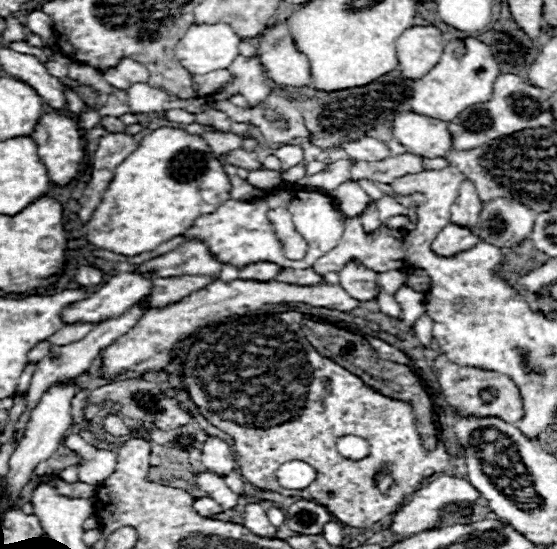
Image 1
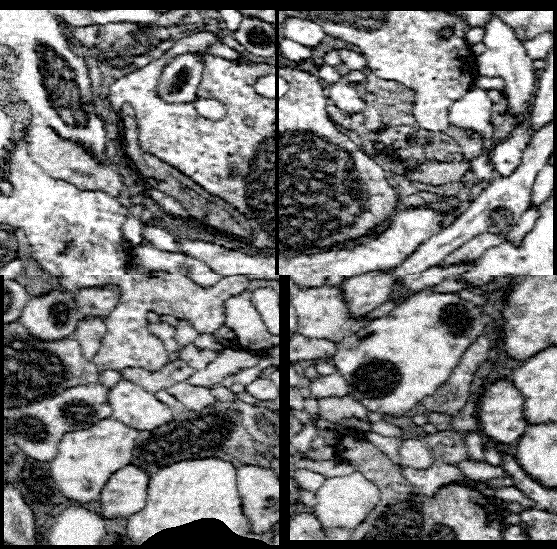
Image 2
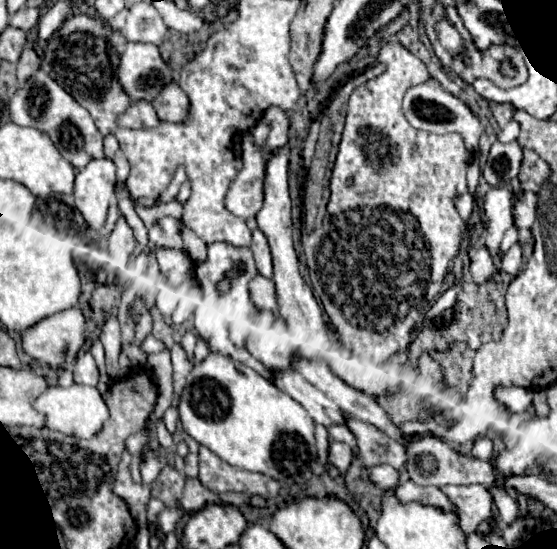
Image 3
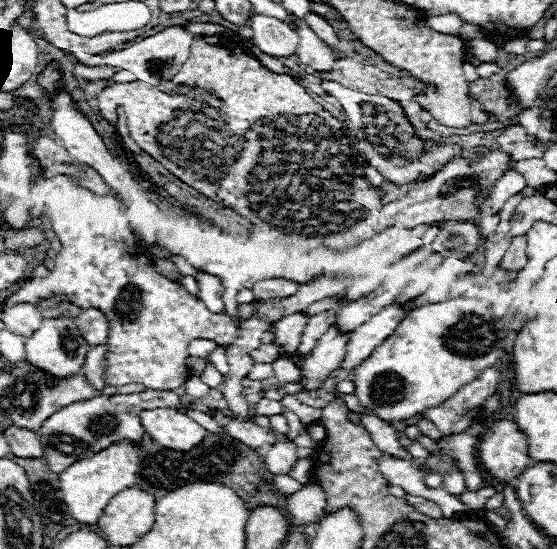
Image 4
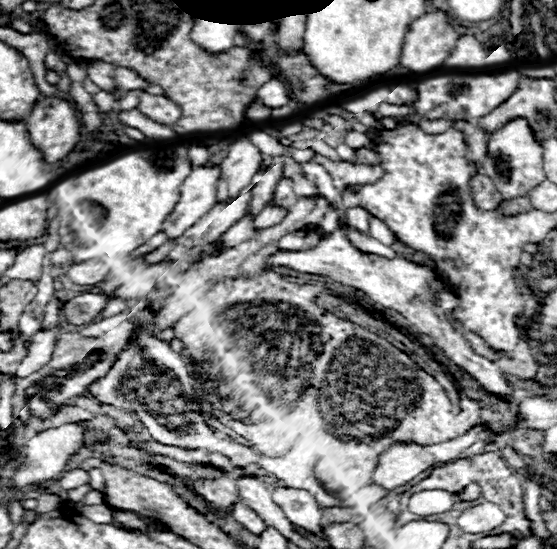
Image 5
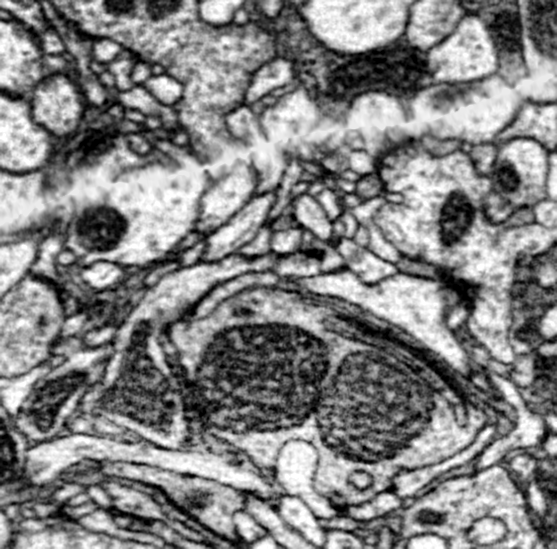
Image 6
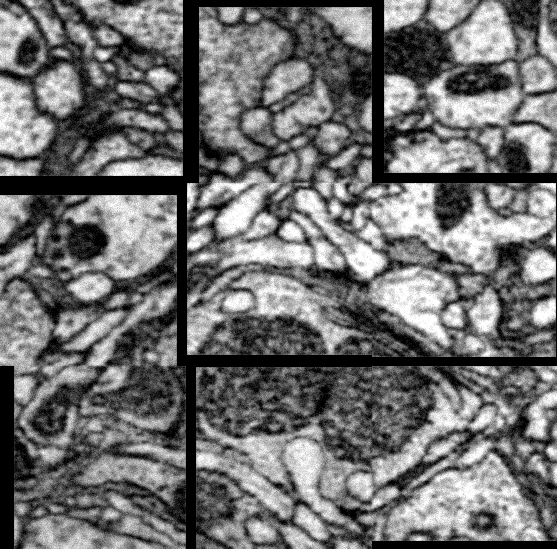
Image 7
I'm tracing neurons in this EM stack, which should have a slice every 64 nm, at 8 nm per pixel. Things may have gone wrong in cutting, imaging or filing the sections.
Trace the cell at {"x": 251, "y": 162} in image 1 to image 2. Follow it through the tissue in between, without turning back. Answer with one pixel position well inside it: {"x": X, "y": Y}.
{"x": 332, "y": 384}

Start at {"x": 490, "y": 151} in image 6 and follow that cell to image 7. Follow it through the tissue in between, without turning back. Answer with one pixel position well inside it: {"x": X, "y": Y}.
{"x": 492, "y": 139}

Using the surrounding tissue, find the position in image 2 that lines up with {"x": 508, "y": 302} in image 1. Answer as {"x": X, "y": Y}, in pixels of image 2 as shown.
{"x": 47, "y": 243}

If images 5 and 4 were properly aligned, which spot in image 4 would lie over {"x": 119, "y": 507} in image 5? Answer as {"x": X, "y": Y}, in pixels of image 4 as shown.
{"x": 447, "y": 38}

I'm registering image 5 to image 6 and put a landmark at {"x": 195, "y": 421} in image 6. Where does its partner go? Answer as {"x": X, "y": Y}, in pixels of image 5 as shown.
{"x": 201, "y": 413}

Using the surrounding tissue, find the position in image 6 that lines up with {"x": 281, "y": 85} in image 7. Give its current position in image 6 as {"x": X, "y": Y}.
{"x": 264, "y": 79}

